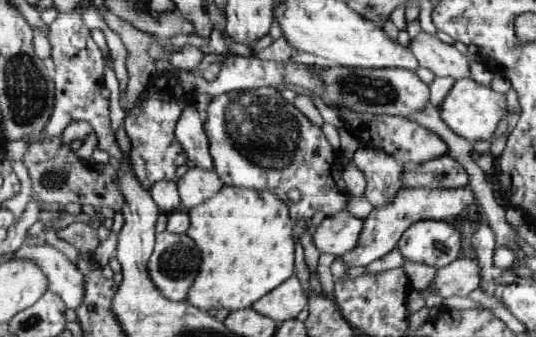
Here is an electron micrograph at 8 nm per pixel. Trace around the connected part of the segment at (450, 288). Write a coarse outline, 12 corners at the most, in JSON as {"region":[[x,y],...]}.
{"region":[[458,258],[439,268],[428,290],[443,299],[467,297],[481,284],[476,259]]}

